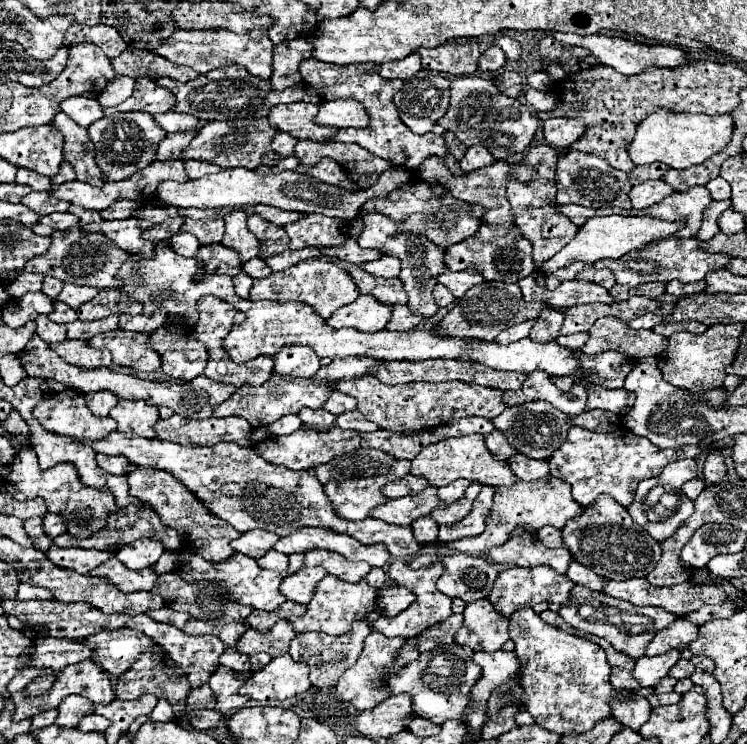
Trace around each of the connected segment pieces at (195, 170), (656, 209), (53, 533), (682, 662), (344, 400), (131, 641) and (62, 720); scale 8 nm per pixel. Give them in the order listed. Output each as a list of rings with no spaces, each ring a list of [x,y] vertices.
[[[185,159],[185,171],[187,171],[187,177],[189,179],[197,179],[197,177],[203,177],[203,175],[209,175],[209,173],[217,173],[221,171],[219,165],[213,165],[213,163],[207,163],[207,161],[195,161],[195,159]]]
[[[691,187],[683,193],[673,193],[665,197],[665,201],[651,205],[647,209],[635,211],[633,215],[647,215],[663,221],[681,221],[685,219],[685,225],[681,229],[681,239],[693,239],[697,237],[703,221],[705,209],[711,205],[711,195],[707,187]]]
[[[47,513],[45,515],[45,531],[49,531],[49,537],[57,537],[61,533],[65,533],[65,519],[63,515],[55,515],[55,513]]]
[[[679,659],[679,663],[671,667],[669,677],[673,677],[673,679],[685,679],[685,677],[689,677],[691,673],[693,673],[693,665],[691,665],[691,661],[687,661],[687,659]]]
[[[333,391],[333,395],[325,401],[323,409],[325,411],[331,411],[333,415],[341,415],[345,411],[353,411],[357,407],[357,399],[341,393],[341,391]]]
[[[129,627],[101,629],[97,635],[91,635],[85,641],[91,647],[97,647],[93,659],[113,677],[123,675],[141,653],[159,649],[159,645],[151,637]]]
[[[69,695],[61,701],[61,705],[57,707],[59,715],[55,719],[55,725],[59,727],[77,727],[81,715],[87,715],[89,711],[93,711],[93,703],[81,695]]]

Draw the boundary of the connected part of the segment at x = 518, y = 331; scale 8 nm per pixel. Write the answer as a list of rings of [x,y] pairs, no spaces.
[[[533,319],[523,321],[523,323],[517,323],[517,325],[513,325],[513,327],[505,329],[505,331],[501,331],[501,333],[495,337],[495,341],[497,341],[497,343],[501,343],[501,345],[515,343],[515,341],[519,341],[519,339],[523,339],[523,337],[527,337],[527,335],[529,335],[529,329],[533,327],[533,323],[535,323]]]

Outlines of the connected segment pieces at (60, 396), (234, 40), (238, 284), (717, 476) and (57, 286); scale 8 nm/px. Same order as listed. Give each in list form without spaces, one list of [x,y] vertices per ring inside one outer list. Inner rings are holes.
[[[75,389],[55,393],[33,409],[33,417],[47,429],[67,437],[103,439],[117,429],[111,417],[97,417],[89,411],[85,395]]]
[[[207,29],[207,31],[175,31],[157,51],[153,51],[177,65],[185,65],[195,69],[197,73],[207,73],[211,69],[223,65],[239,65],[247,69],[251,75],[269,79],[273,73],[273,43],[267,31],[249,31],[249,33],[233,33],[225,29]]]
[[[239,273],[233,277],[233,283],[235,283],[235,291],[239,297],[249,297],[249,289],[253,287],[253,279],[247,275],[247,273]]]
[[[713,451],[713,453],[707,457],[705,465],[703,465],[703,479],[705,479],[709,485],[715,485],[715,483],[719,483],[719,481],[725,477],[725,473],[727,473],[727,467],[725,467],[725,463],[723,463],[723,457],[721,457],[717,451]]]
[[[45,277],[43,279],[43,293],[49,295],[51,299],[57,299],[57,295],[61,293],[61,287],[63,287],[63,283],[55,277]]]

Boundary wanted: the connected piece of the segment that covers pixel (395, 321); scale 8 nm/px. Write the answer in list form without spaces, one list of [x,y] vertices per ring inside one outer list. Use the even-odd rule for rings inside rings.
[[[395,305],[393,307],[393,315],[387,323],[387,329],[389,331],[411,331],[415,329],[425,317],[413,313],[407,305]]]

